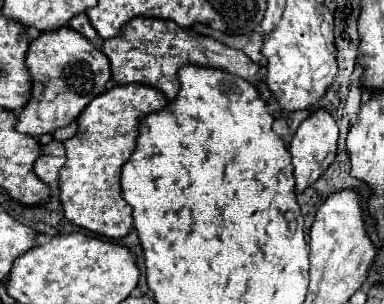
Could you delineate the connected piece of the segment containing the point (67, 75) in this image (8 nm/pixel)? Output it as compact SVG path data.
M61 27L61 31L43 31L29 43L25 61L33 83L31 99L17 115L17 131L31 137L53 133L75 121L77 115L107 89L107 81L111 79L109 59L95 49L89 39L77 35L77 31L69 27Z

